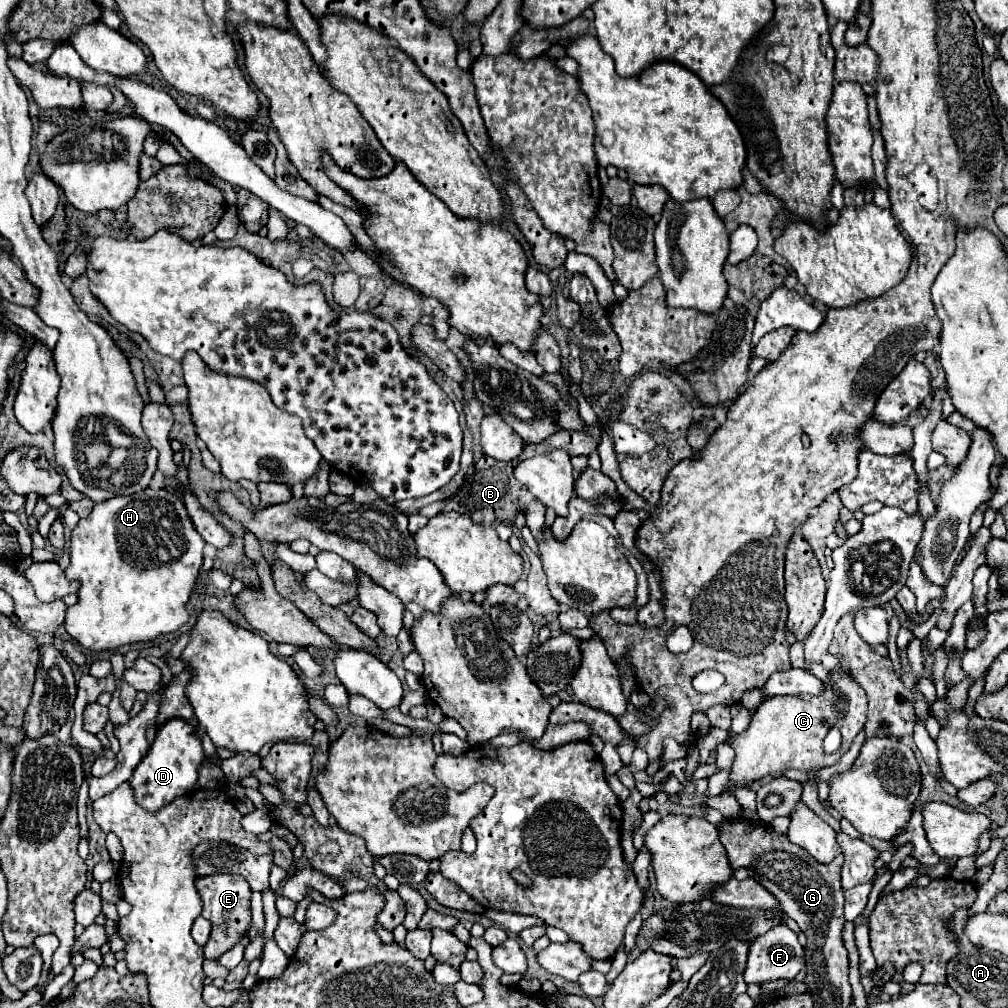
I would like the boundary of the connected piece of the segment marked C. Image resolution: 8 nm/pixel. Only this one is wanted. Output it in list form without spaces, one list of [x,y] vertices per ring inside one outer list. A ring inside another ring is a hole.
[[[831,670],[829,682],[825,684],[821,696],[795,694],[795,696],[773,696],[765,700],[757,708],[749,728],[737,736],[731,736],[735,762],[727,788],[737,790],[741,786],[749,786],[755,780],[763,780],[775,772],[783,772],[787,768],[813,772],[835,764],[849,750],[853,738],[863,730],[865,716],[867,716],[867,696],[863,688],[855,680],[849,680],[849,676],[841,676],[841,672],[837,670]],[[833,726],[841,730],[843,740],[837,752],[827,754],[823,750],[823,738]]]

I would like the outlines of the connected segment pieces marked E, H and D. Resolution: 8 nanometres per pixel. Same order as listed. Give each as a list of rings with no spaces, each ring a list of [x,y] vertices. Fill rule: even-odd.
[[[211,874],[197,878],[195,882],[197,892],[203,900],[203,916],[213,924],[211,928],[211,938],[203,946],[205,954],[213,954],[217,960],[221,954],[225,954],[239,938],[245,934],[245,930],[251,926],[251,910],[249,910],[249,898],[251,898],[251,888],[247,880],[239,874]]]
[[[147,488],[133,496],[115,496],[95,504],[93,512],[79,520],[71,534],[71,564],[65,576],[79,582],[79,602],[67,608],[65,632],[79,646],[105,652],[127,644],[153,642],[161,634],[179,630],[189,620],[185,604],[203,564],[203,546],[205,540],[197,534],[183,500],[173,490]]]
[[[179,718],[165,722],[157,730],[157,738],[151,744],[151,750],[131,776],[129,784],[137,804],[141,804],[147,812],[157,812],[175,798],[193,792],[199,776],[197,768],[201,762],[203,762],[203,746],[201,738],[193,734],[193,726],[189,726],[185,720]]]

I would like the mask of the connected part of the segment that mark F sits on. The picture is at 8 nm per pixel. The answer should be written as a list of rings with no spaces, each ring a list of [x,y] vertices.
[[[785,924],[771,928],[767,934],[757,936],[749,946],[747,966],[745,966],[745,982],[773,982],[773,980],[793,980],[801,968],[805,966],[803,946],[797,940],[797,934],[789,930]]]

